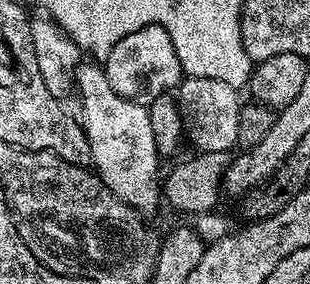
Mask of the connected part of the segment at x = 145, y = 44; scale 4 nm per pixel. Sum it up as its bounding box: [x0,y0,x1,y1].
[103,23,183,105]

